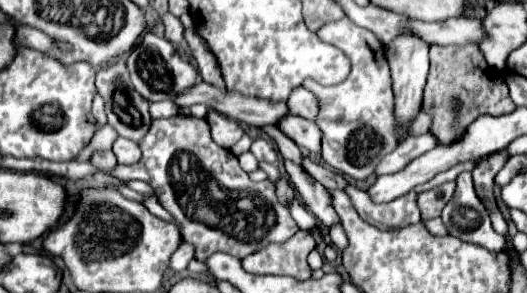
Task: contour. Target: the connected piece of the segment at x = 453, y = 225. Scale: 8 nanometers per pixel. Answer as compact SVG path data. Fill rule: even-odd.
M461 172L457 176L455 194L443 208L441 218L451 236L485 246L495 252L503 250L505 246L505 238L501 234L495 234L483 202L475 194L471 172Z

